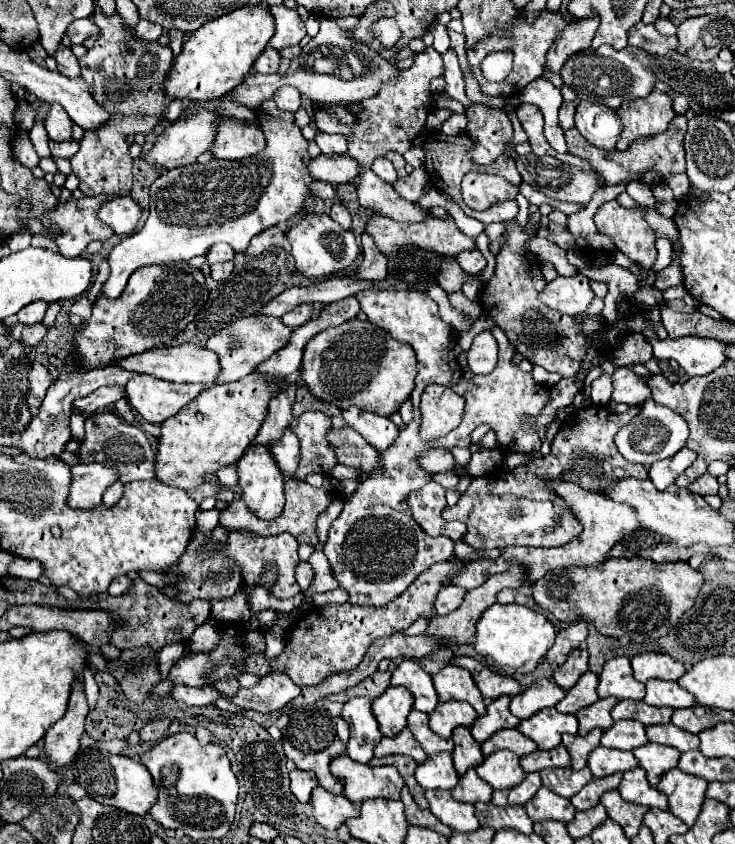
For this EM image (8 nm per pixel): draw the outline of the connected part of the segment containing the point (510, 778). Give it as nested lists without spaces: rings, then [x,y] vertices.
[[[498,750],[484,758],[476,768],[478,776],[486,780],[494,790],[506,790],[524,780],[524,770],[520,768],[520,758],[512,750]]]

